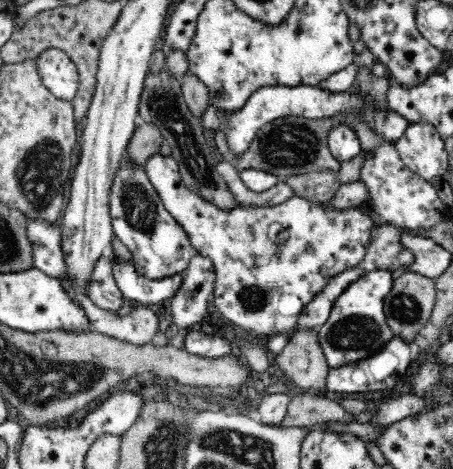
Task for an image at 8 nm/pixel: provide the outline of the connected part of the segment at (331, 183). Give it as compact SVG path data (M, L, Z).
M330 169L288 176L285 183L292 187L294 197L312 202L327 202L341 186L337 172Z

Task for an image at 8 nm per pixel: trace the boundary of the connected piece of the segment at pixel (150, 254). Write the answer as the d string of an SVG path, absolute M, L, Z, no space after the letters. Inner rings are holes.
M123 156L110 190L110 217L115 236L132 253L132 262L138 275L149 280L161 280L168 276L182 274L195 258L197 251L176 219L166 210L164 203L150 182L144 166L137 166Z

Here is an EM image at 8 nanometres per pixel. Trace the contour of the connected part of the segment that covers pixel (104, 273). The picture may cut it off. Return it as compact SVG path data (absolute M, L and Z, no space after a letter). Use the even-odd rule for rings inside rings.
M110 250L106 251L95 265L95 270L89 286L86 287L89 298L98 308L117 312L125 297L117 286L116 280L113 278L113 254Z

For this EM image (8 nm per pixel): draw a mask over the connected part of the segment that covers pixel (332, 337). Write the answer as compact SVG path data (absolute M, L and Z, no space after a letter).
M382 270L368 272L348 286L335 301L331 316L318 328L318 341L331 370L377 354L390 338L394 338L384 313L384 300L392 288L395 275Z

